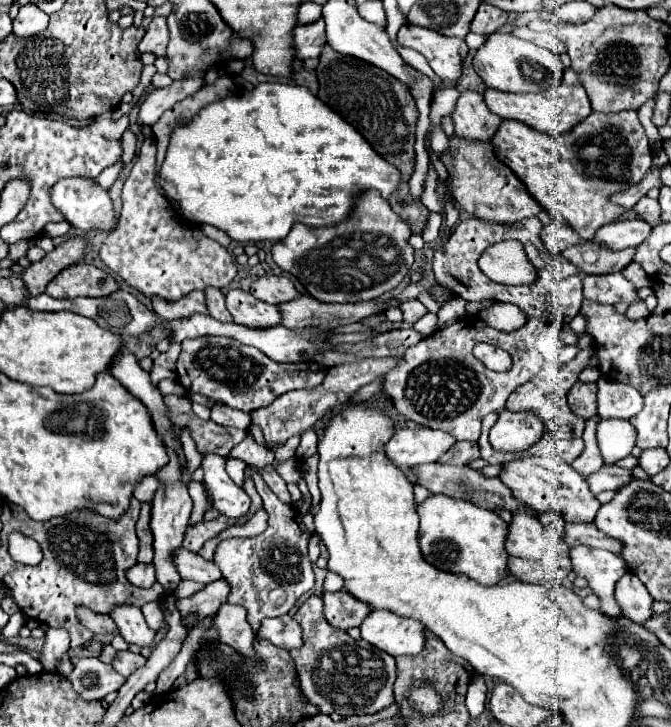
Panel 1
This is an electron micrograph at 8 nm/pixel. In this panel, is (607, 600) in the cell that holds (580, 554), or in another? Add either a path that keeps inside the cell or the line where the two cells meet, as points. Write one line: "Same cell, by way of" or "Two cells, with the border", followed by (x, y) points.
Same cell, by way of (599, 577)

